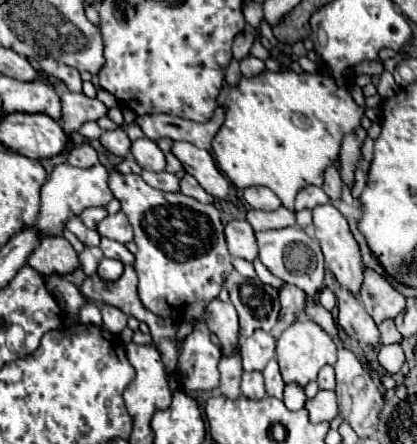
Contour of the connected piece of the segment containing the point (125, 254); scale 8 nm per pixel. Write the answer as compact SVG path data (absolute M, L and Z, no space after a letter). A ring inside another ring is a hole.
M102 237L100 239L100 249L102 249L104 257L108 257L108 259L118 259L124 265L132 265L134 263L134 255L122 243L118 243L118 241Z

